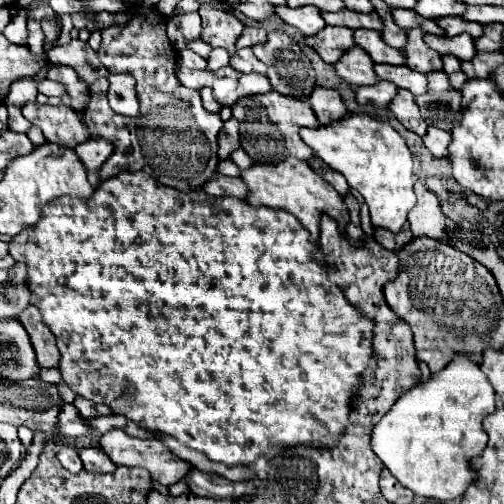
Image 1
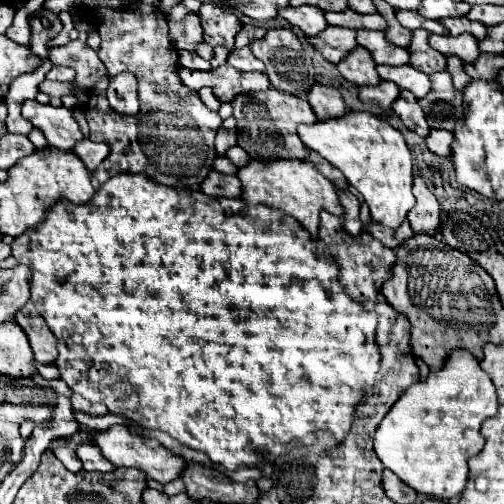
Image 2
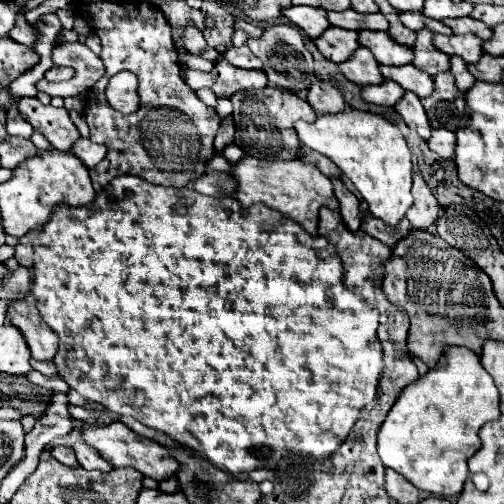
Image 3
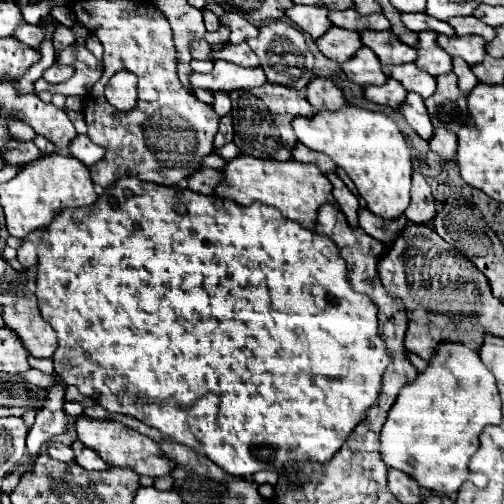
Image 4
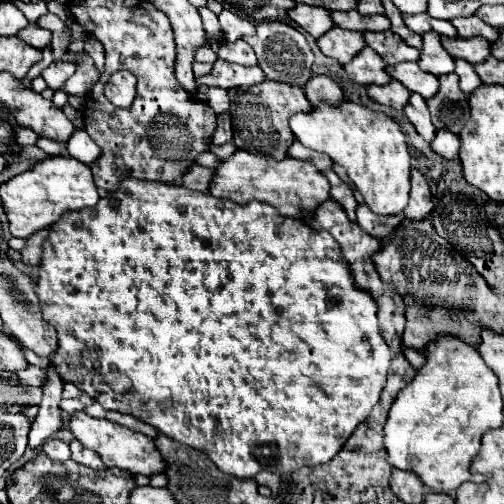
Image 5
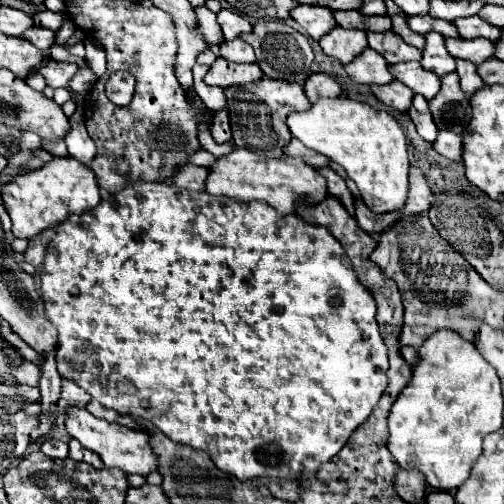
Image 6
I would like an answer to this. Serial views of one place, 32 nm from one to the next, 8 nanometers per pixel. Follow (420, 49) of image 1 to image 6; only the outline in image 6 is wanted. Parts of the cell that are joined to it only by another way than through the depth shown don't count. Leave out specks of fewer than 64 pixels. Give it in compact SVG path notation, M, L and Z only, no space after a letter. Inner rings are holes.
M438 32L426 34L426 48L422 50L422 66L438 76L444 76L448 72L456 72L456 58L448 56L448 50L444 48L444 36Z

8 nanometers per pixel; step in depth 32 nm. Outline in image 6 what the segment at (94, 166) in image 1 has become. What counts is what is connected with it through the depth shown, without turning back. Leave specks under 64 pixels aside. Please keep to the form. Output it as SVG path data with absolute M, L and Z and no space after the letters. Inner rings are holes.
M80 108L70 116L70 130L68 130L68 136L64 138L64 142L68 146L70 156L82 164L88 164L96 156L96 146L92 144L92 138L86 132L84 116L82 116Z

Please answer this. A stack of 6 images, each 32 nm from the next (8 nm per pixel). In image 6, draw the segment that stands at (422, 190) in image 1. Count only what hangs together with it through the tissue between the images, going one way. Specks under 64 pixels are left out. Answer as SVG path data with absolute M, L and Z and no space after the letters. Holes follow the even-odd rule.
M412 166L408 172L408 180L410 180L410 190L408 190L404 214L408 214L408 216L426 214L434 202L434 194L430 192L422 170L418 166Z

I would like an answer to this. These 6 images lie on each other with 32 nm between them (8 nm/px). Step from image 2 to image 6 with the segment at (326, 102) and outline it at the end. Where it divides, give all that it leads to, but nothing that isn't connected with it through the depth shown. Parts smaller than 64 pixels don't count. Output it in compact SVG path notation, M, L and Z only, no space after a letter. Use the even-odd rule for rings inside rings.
M310 74L308 80L304 82L304 92L310 102L316 102L320 96L328 96L328 98L340 96L340 86L328 74Z

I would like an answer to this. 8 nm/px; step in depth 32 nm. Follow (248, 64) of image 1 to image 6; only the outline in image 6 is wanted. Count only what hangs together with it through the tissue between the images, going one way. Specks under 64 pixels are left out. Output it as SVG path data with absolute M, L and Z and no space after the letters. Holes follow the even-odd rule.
M242 38L224 42L220 46L220 56L228 58L228 60L234 60L234 62L256 62L256 56L254 56L252 48Z

